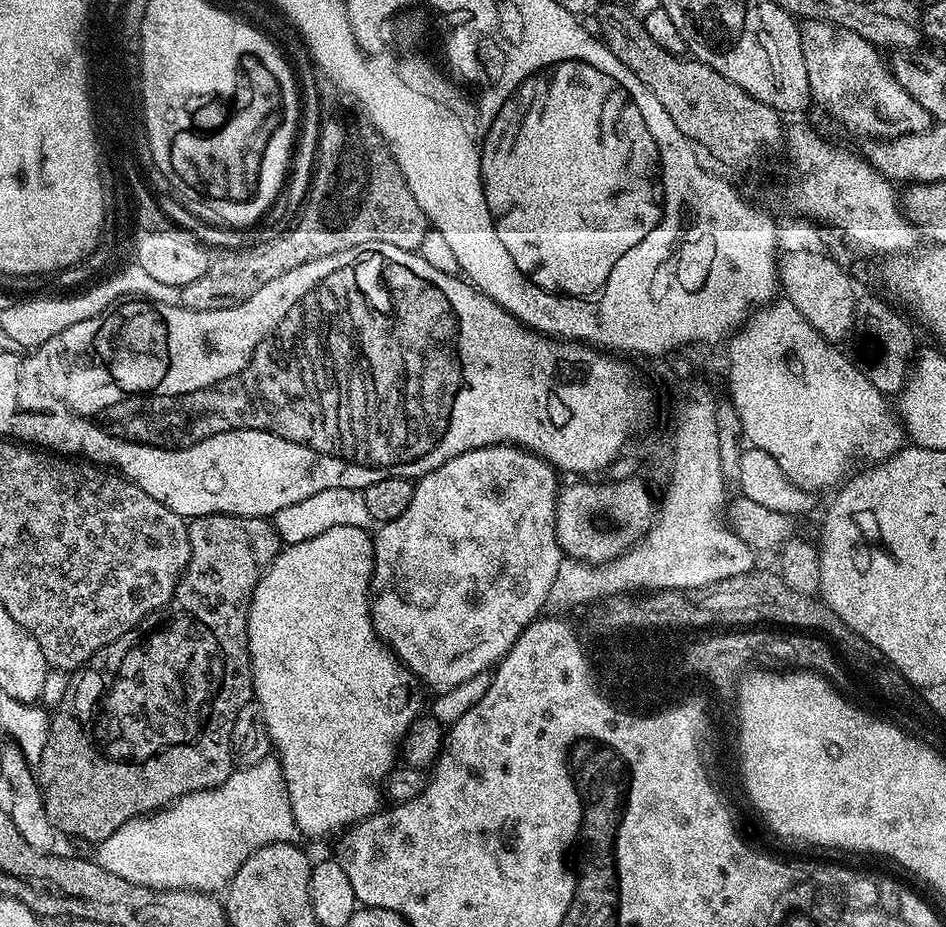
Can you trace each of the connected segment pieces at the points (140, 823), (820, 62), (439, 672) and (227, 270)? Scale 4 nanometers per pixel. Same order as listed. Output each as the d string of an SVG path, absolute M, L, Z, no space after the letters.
M237 767L217 788L191 792L169 804L167 808L147 816L135 816L127 820L105 840L99 841L100 848L94 853L96 863L110 874L124 878L138 886L147 888L188 888L191 892L216 894L227 889L238 866L254 850L279 840L293 839L294 825L288 815L287 802L279 800L278 788L270 778L270 772L252 772L249 768Z
M805 19L800 29L800 37L802 54L806 57L806 78L810 78L812 100L820 103L846 127L868 136L864 138L905 136L910 132L922 132L929 127L928 112L898 84L898 78L894 78L889 61L885 57L884 60L880 57L882 52L879 47L871 44L861 35L854 34L854 31L828 21Z
M491 444L485 448L471 448L442 462L442 466L438 466L433 472L419 477L415 481L414 498L410 498L410 506L406 506L406 511L398 514L398 518L379 525L380 533L375 533L374 536L376 561L372 567L370 589L372 625L377 636L396 653L396 657L412 671L417 681L425 685L428 683L430 687L436 688L437 693L444 693L469 681L475 675L495 669L512 649L522 630L526 630L526 626L530 626L545 611L547 595L554 578L557 577L558 564L562 557L556 537L556 476L558 477L557 469L548 461L526 448L517 448L515 444Z
M328 118L321 123L320 130L324 138L320 149L320 171L316 172L316 187L312 188L312 199L308 200L307 213L300 227L291 236L284 236L284 240L275 240L276 244L266 250L244 252L244 255L228 256L228 259L217 255L209 263L206 274L198 278L198 282L190 282L190 286L180 289L180 304L183 307L190 310L233 308L246 302L246 298L258 294L258 290L262 290L266 282L274 282L274 278L282 278L282 274L290 274L290 270L295 270L306 262L342 250L360 248L370 242L386 242L407 252L419 250L430 225L422 206L414 202L414 194L410 194L410 186L406 186L406 178L392 156L392 151L375 128L359 128L356 124L343 124L338 119Z

